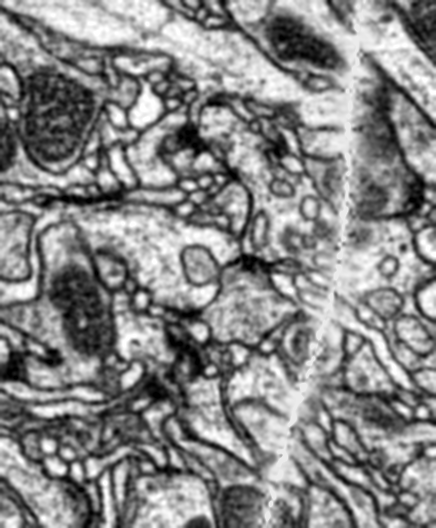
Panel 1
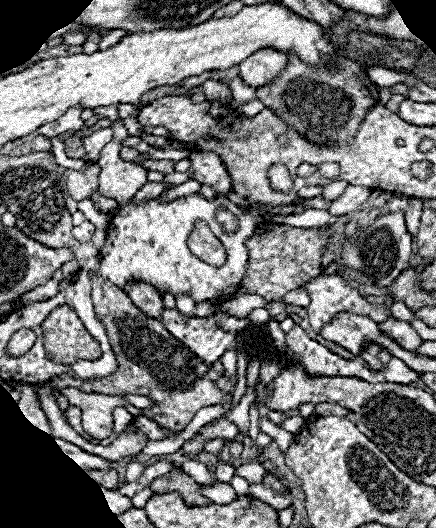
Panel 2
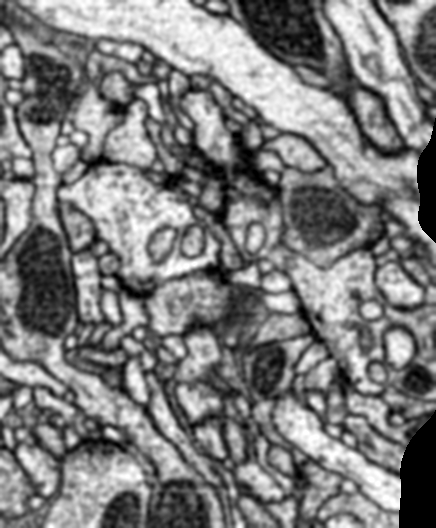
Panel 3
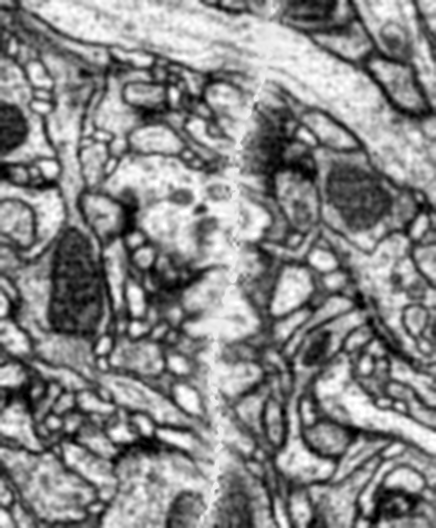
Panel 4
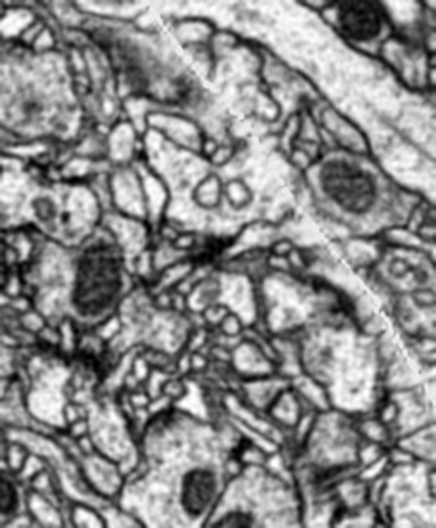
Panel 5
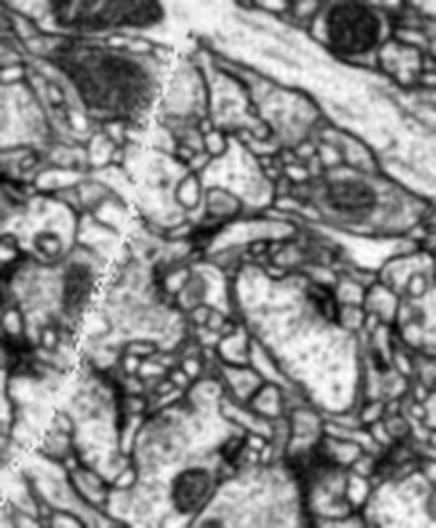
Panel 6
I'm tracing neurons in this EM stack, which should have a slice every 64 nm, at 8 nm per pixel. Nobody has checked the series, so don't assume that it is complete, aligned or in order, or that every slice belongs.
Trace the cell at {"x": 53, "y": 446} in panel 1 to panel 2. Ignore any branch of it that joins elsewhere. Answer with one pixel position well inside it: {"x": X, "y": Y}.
{"x": 198, "y": 471}

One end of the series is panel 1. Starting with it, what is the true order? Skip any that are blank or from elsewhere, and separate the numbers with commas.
1, 2, 3, 4, 5, 6

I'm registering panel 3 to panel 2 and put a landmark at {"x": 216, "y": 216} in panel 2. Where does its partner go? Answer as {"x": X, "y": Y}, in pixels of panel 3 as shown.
{"x": 186, "y": 233}

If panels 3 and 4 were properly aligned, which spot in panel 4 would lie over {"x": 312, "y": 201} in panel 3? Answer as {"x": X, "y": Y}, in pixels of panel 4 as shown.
{"x": 349, "y": 178}

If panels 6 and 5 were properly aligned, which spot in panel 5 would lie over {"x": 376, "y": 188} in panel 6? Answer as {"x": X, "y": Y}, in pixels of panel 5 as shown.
{"x": 373, "y": 182}

